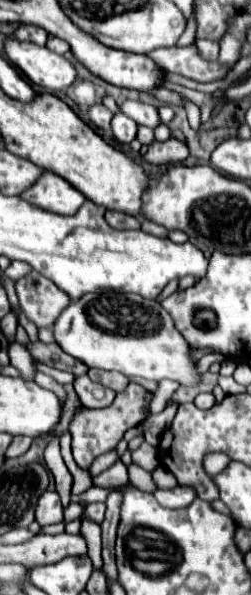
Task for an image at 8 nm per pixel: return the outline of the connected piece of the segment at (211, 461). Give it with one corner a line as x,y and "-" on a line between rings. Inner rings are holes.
215,452
205,456
203,465
207,474
214,476
225,470
230,461
231,460
225,455
225,453

